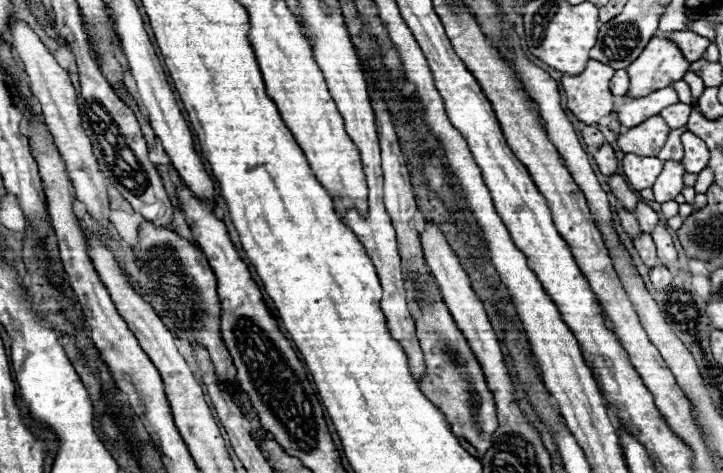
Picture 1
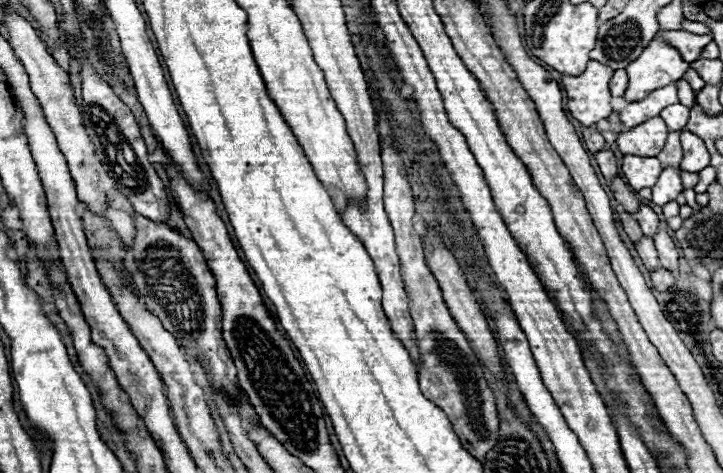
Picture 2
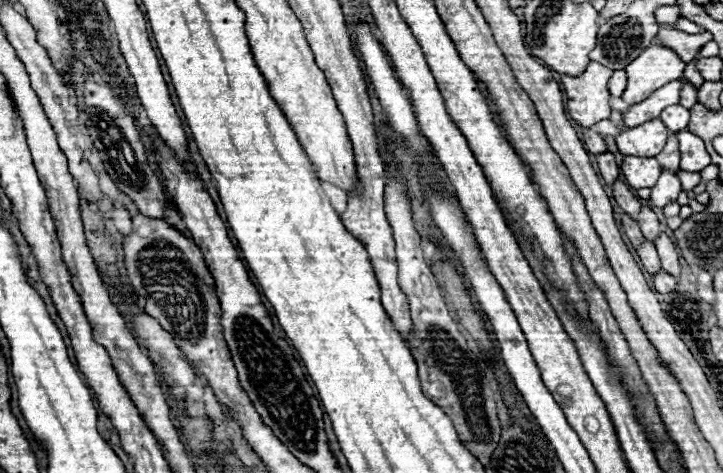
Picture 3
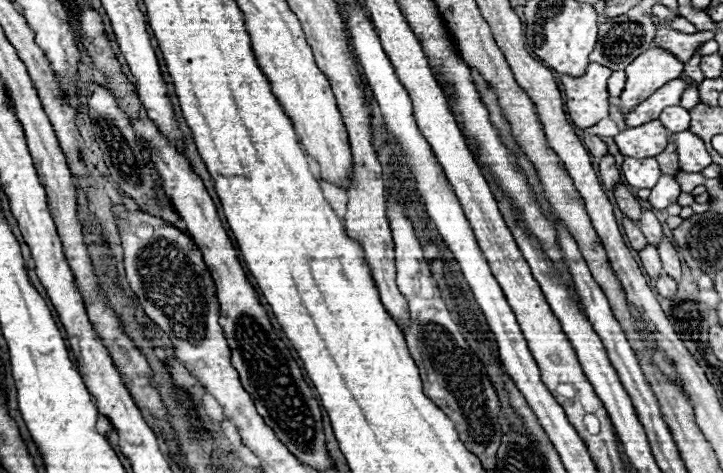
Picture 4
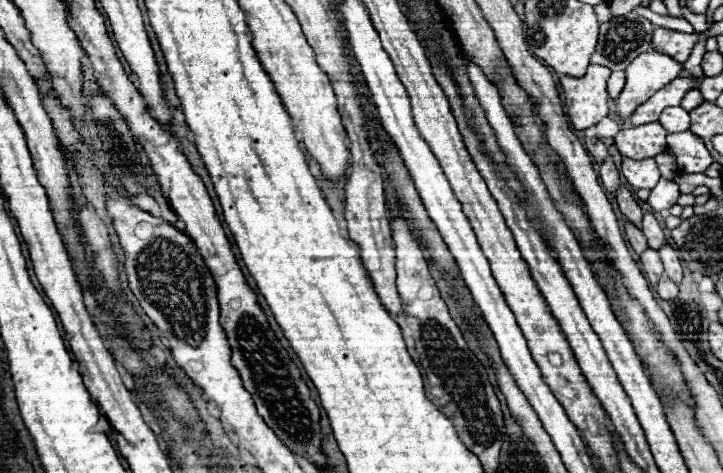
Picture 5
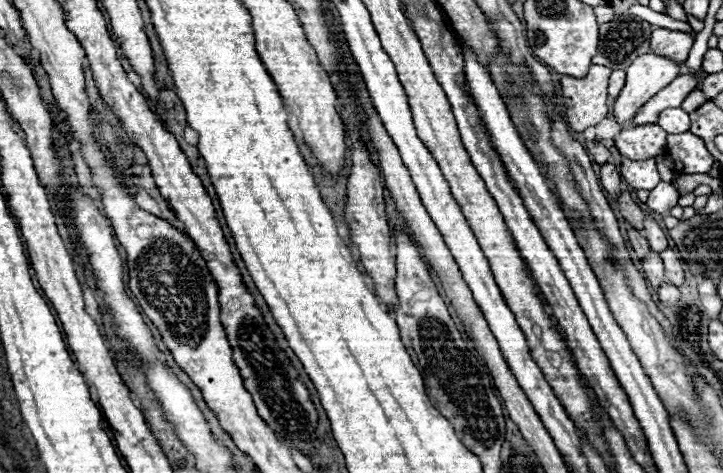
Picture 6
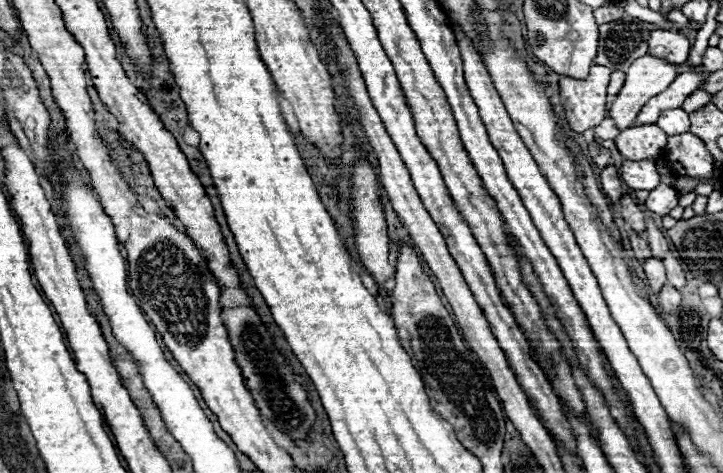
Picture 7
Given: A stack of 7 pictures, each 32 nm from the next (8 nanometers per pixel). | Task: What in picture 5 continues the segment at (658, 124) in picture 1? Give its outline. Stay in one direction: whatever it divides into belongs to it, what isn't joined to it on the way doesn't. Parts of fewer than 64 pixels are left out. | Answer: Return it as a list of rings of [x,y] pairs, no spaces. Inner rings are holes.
[[[650,122],[650,124],[620,130],[614,136],[614,140],[622,156],[642,160],[662,154],[666,150],[666,136],[668,132],[658,122]]]

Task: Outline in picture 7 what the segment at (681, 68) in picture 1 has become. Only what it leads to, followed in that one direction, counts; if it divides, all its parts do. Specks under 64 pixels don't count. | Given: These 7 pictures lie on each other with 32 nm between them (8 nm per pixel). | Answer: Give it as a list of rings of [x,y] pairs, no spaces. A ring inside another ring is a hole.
[[[642,56],[634,60],[634,64],[626,70],[626,82],[622,90],[618,92],[608,110],[608,118],[614,120],[618,130],[634,126],[640,108],[652,96],[656,96],[656,92],[664,92],[664,88],[672,84],[674,76],[674,64],[668,64],[660,58]]]

